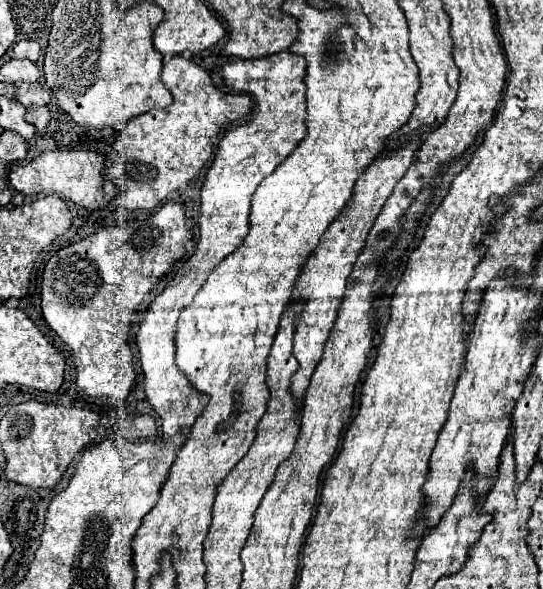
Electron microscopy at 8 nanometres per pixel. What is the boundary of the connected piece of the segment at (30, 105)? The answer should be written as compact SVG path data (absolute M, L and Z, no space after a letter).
M44 83L40 87L18 87L16 99L24 103L26 109L34 109L40 105L48 105L48 101L52 99L52 91Z

